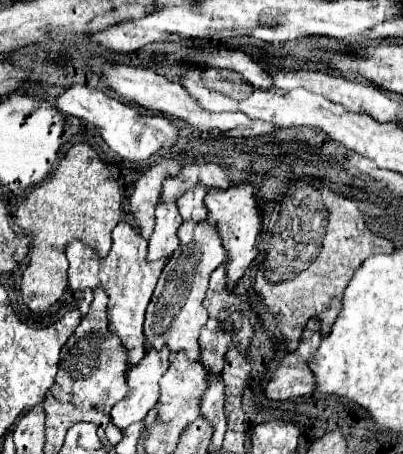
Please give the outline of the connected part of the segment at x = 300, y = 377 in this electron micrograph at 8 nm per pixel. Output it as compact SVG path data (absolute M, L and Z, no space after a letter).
M309 321L299 339L299 347L285 355L275 373L265 385L265 397L271 401L285 401L291 397L303 397L315 389L315 377L311 375L307 361L313 357L321 343L319 323Z

